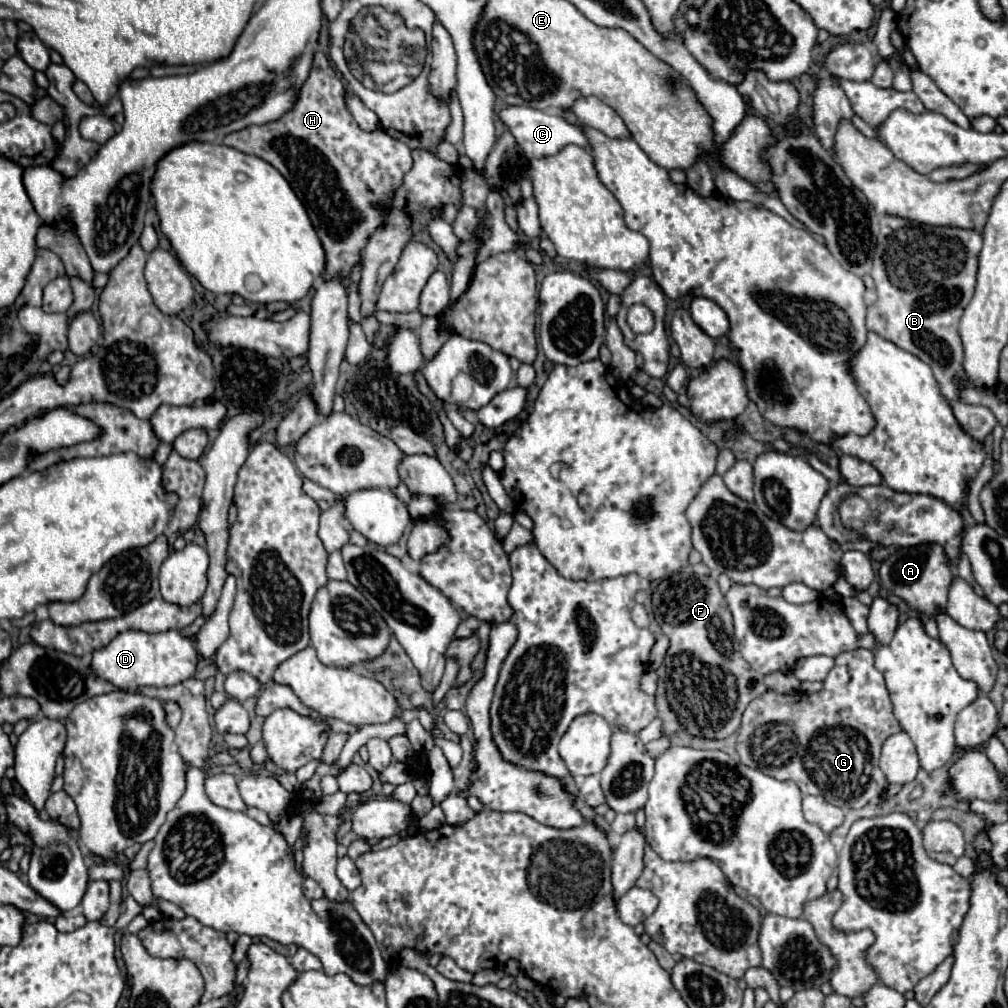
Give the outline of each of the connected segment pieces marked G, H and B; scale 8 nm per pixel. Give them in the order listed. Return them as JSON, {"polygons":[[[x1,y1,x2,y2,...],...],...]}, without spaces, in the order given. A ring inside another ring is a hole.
{"polygons":[[[857,648,841,652,835,658,835,666,825,678,823,690,817,694,777,694,767,690,761,698,755,698,747,706,737,732,737,754,741,764,749,768,761,770,777,780,793,780,803,794,823,796,839,808,863,808,865,804,877,800,889,786,879,768,879,752,883,740,899,730,889,692,883,684,883,674,873,664,873,652]],[[317,52,311,76,303,84,299,100,291,112,275,124,251,126,227,134,223,144,259,156,285,176,295,196,305,206,305,212,323,244,323,278,339,278,341,284,349,288,351,270,359,264,369,236,383,222,383,204,393,198,395,190,403,184,405,172,411,170,411,150,403,142,391,140,383,130,361,130,345,108,343,88,345,84,337,70,331,62,327,66,327,56],[349,148,351,164,345,160,345,150]],[[897,216,881,218,881,234,877,240,877,252,875,252,873,270,871,270,879,298,867,310,867,328,879,334,881,338,897,344,899,348,911,352,913,356,921,358,925,364,929,364,947,400,961,400,961,386,967,384,965,370,963,370,963,346,961,346,961,336,957,326,959,326,963,308,969,304,971,294,975,290,977,256,979,256,981,244,983,244,983,238,975,230,927,226,927,224,917,224,913,220,905,220]]]}

